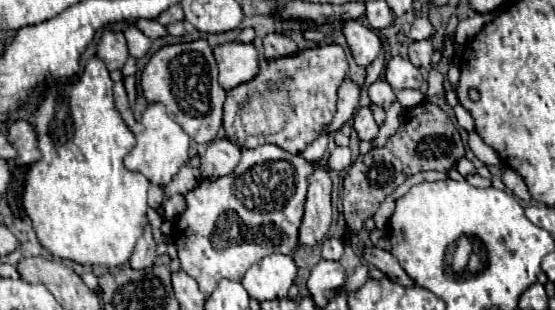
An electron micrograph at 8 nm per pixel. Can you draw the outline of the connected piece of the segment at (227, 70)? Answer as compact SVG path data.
M244 43L218 45L214 49L214 57L220 69L220 85L226 91L254 79L260 69L258 67L260 55L254 45L244 45Z

